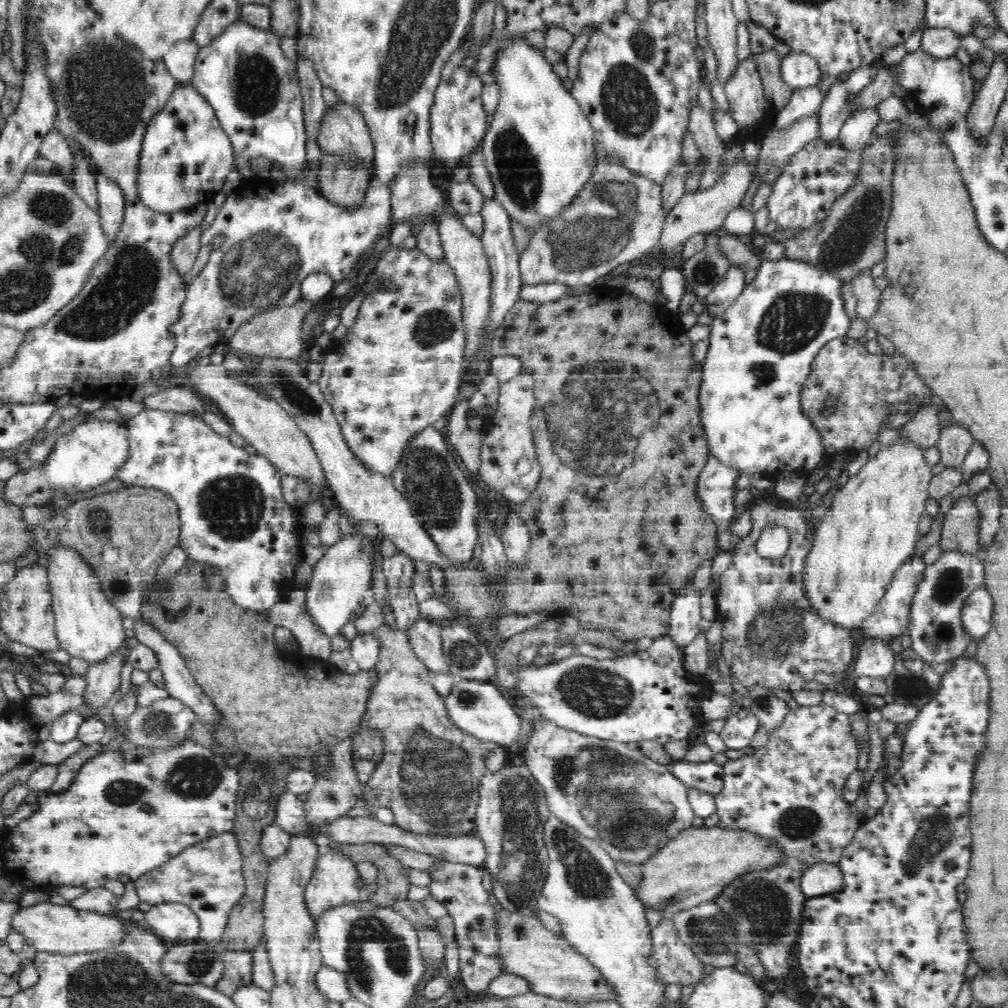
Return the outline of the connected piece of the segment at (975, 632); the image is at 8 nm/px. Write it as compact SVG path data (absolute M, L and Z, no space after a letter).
M982 586L968 596L966 605L962 608L962 623L970 634L970 640L982 639L988 635L993 624L991 621L994 612L993 596Z

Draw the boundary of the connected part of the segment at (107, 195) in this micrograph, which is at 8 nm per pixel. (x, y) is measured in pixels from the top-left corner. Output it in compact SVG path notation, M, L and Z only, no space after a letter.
M95 174L98 195L98 216L108 240L114 241L122 226L126 201L118 184L110 182L106 175Z

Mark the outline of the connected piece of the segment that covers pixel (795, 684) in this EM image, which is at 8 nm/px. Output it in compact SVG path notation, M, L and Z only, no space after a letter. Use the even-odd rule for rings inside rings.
M762 502L754 508L749 507L749 510L752 510L752 530L730 550L731 564L719 576L719 585L716 588L716 619L722 622L722 642L717 644L717 652L724 657L734 679L747 689L760 685L793 693L810 684L814 680L814 674L818 672L845 676L854 660L854 644L850 631L844 627L834 628L834 623L822 624L822 620L818 620L818 616L810 612L811 606L806 604L806 596L802 596L802 568L806 568L806 558L812 544L804 515L792 506L782 506L780 502ZM774 525L786 527L790 535L788 550L778 560L761 557L755 550L755 544L764 528Z

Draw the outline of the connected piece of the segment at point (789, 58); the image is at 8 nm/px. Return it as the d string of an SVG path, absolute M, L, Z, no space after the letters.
M788 52L781 58L782 78L793 90L816 87L822 72L816 59L806 52Z

